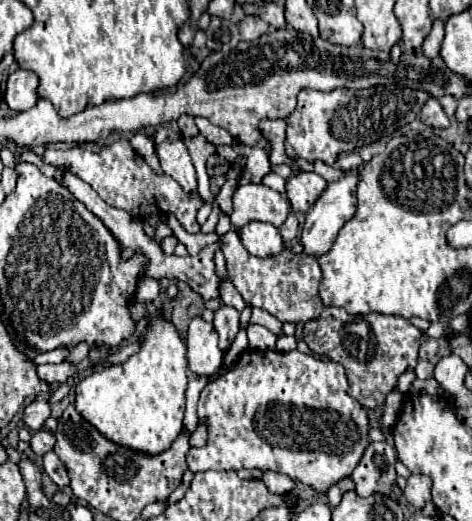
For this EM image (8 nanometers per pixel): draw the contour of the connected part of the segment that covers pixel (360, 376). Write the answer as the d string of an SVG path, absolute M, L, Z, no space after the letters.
M325 308L319 320L305 324L303 338L313 352L325 354L333 362L343 364L347 370L351 396L361 406L379 408L385 402L385 396L397 386L399 376L417 366L421 330L401 316L351 316L341 308Z

